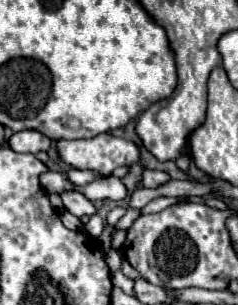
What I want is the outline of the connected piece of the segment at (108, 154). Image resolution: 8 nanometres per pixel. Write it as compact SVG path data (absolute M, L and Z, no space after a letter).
M109 132L89 140L57 140L55 148L65 164L77 170L93 170L99 180L109 176L117 166L139 160L139 146L133 140L117 138Z

